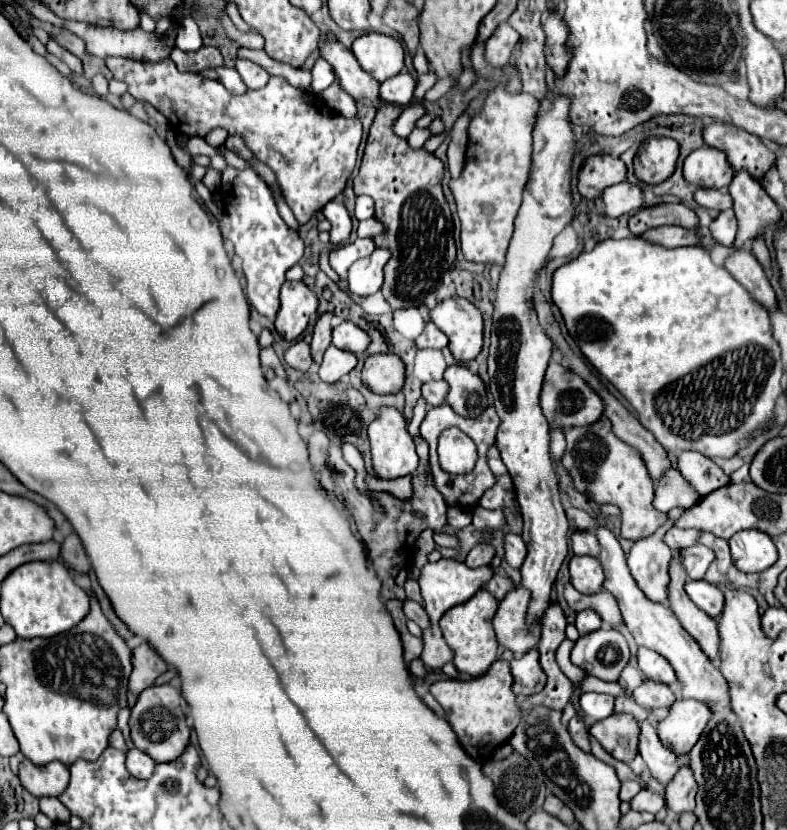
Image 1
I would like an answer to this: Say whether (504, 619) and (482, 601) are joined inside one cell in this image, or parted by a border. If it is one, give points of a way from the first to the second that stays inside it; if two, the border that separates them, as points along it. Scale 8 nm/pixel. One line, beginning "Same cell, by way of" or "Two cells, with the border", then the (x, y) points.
Two cells, with the border (498, 601), (498, 610), (495, 614), (495, 617), (493, 618), (492, 625), (500, 648)

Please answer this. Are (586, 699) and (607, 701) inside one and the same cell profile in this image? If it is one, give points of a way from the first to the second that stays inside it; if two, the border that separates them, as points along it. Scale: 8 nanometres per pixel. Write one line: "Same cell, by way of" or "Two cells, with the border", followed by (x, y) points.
Same cell, by way of (597, 710)

